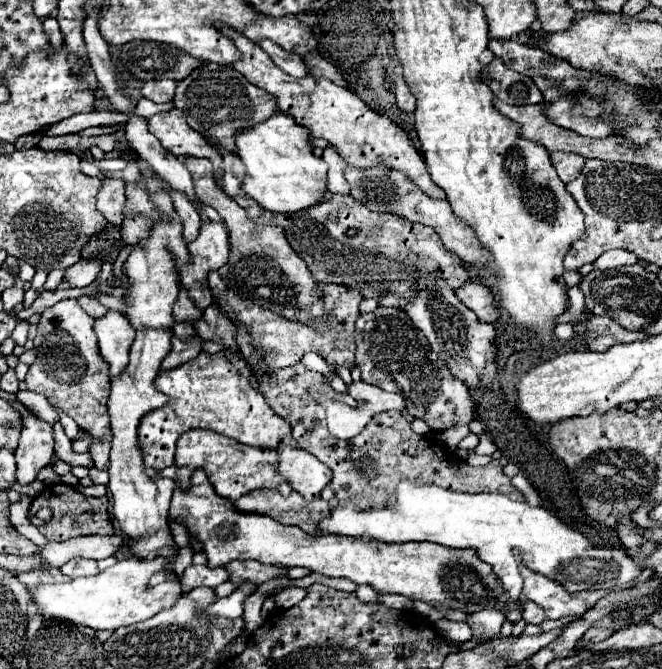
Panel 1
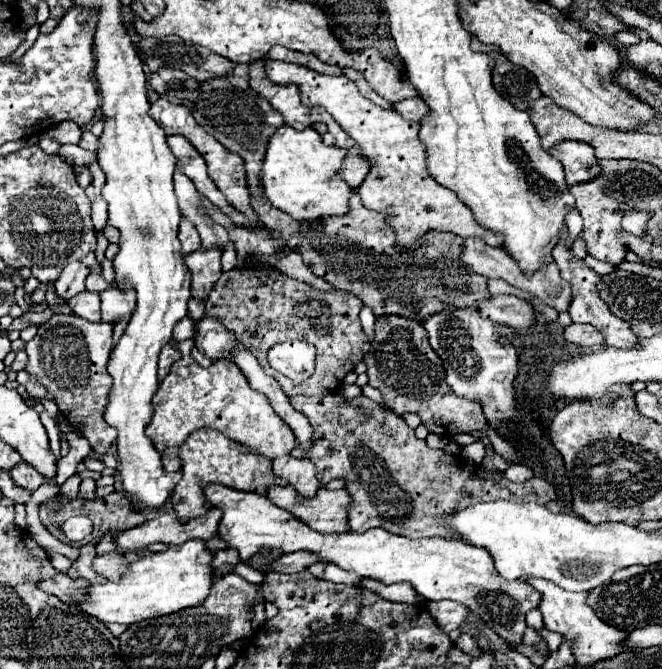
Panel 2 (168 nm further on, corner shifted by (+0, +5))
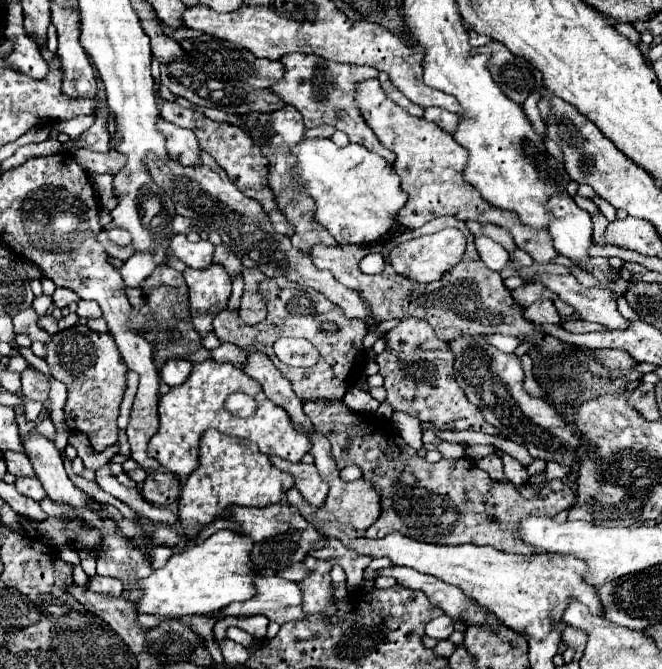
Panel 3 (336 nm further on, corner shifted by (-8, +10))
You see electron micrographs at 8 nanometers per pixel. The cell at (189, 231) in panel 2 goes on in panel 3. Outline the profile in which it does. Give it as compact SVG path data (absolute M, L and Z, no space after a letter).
M178 234L170 242L170 248L188 268L202 270L202 268L208 268L212 264L214 246L208 240L200 240L196 244L192 244L186 240L186 234Z

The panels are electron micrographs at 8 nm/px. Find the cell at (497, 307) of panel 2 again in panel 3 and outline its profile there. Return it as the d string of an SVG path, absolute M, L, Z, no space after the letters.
M538 300L524 308L524 316L534 324L560 324L560 314L552 300Z

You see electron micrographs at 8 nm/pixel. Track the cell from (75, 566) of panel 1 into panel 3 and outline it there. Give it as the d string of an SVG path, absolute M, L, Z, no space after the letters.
M94 576L94 578L90 578L90 590L98 592L98 594L120 596L122 594L122 580L106 578L106 576Z

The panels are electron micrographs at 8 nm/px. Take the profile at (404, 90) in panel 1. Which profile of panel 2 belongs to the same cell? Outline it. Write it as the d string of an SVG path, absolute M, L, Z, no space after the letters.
M408 97L408 99L402 99L394 105L394 109L408 121L420 121L420 117L426 115L426 107L424 107L424 101L420 97Z

